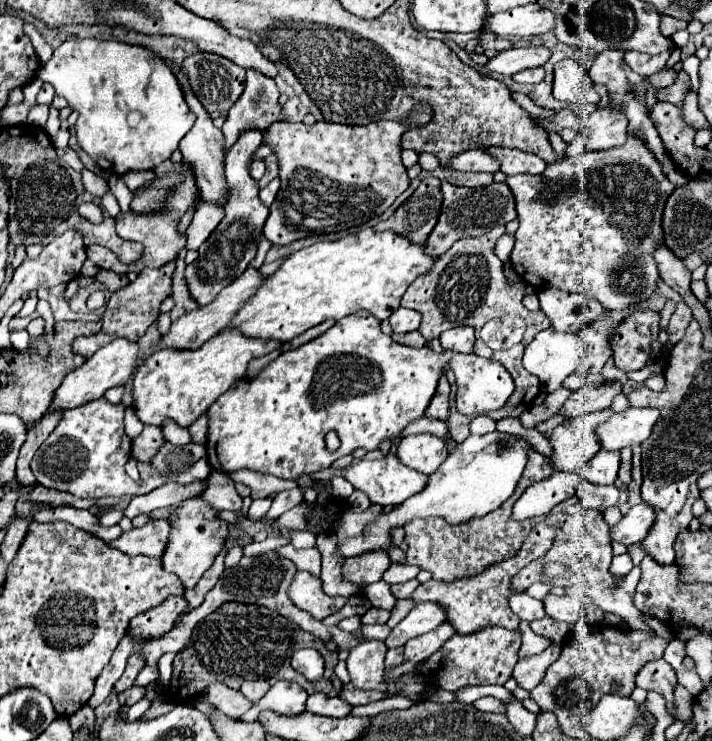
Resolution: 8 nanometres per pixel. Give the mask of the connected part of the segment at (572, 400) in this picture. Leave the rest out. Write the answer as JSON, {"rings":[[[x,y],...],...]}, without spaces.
{"rings":[[[600,384],[600,386],[584,386],[578,392],[572,392],[572,396],[562,404],[558,410],[560,416],[564,418],[574,418],[574,416],[584,416],[590,412],[598,412],[610,406],[612,398],[622,392],[618,384]]]}

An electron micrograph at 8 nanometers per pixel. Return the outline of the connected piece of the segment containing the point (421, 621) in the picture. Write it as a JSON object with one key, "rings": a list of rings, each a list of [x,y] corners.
{"rings":[[[418,604],[414,606],[408,616],[388,634],[386,638],[386,646],[388,648],[396,648],[396,646],[404,646],[408,640],[422,636],[434,628],[438,628],[442,622],[446,620],[444,610],[438,604]]]}

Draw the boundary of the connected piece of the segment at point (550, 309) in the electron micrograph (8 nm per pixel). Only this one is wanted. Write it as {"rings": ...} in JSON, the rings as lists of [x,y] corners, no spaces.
{"rings":[[[540,290],[540,310],[548,316],[550,326],[558,332],[578,332],[586,320],[598,320],[604,314],[600,302],[582,294],[562,290]]]}

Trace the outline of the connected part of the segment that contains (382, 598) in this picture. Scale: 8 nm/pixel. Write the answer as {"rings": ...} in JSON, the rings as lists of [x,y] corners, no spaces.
{"rings":[[[384,580],[368,585],[364,594],[374,607],[391,610],[396,603],[396,598],[391,592],[391,585]]]}

